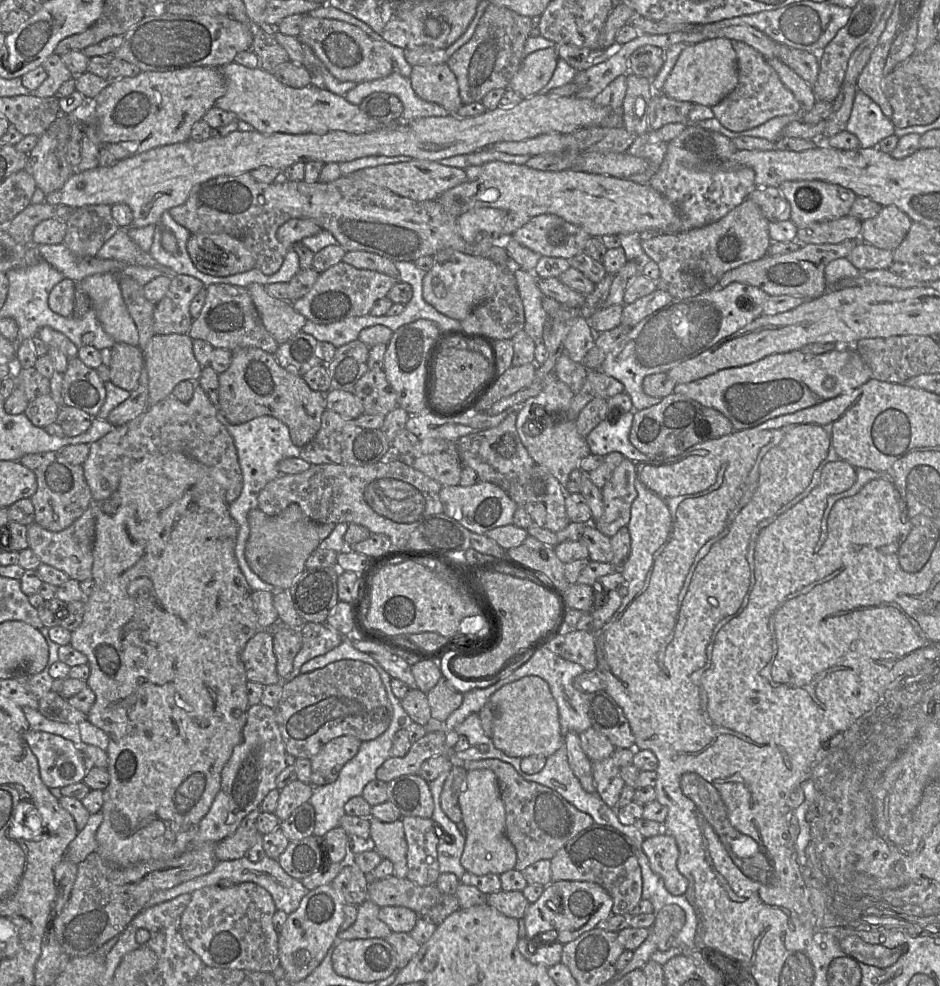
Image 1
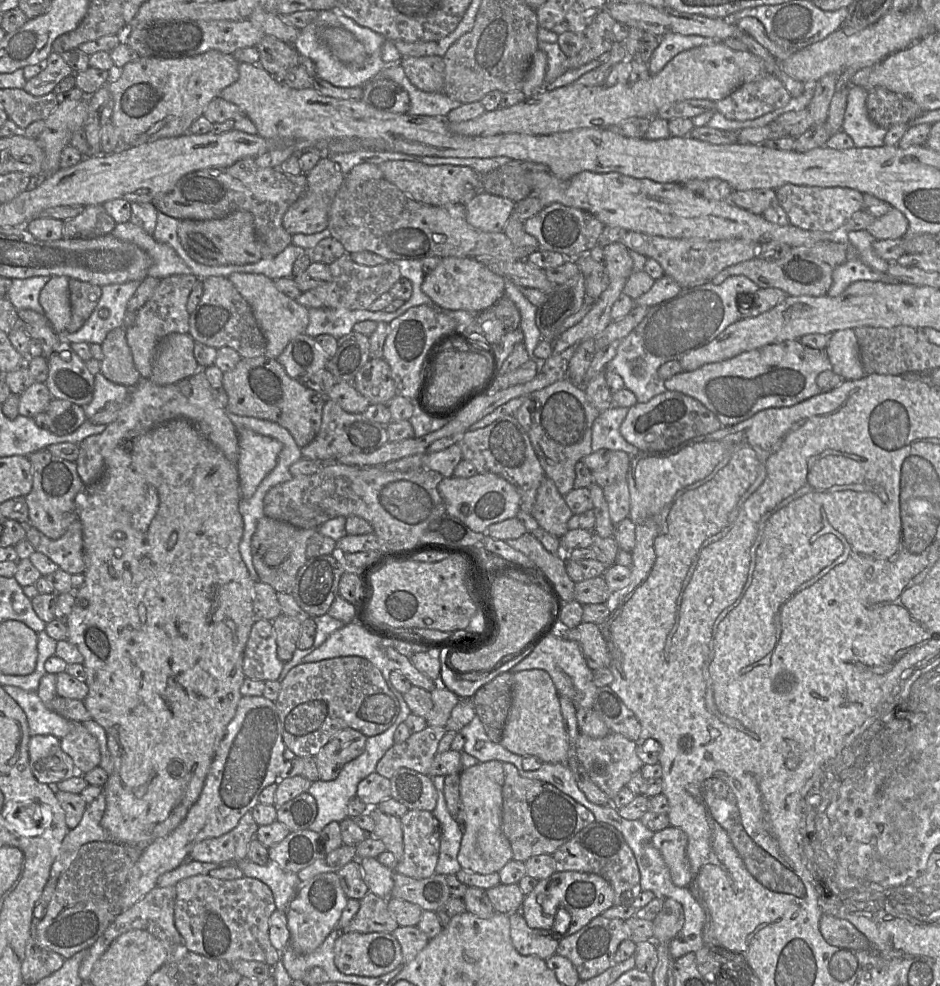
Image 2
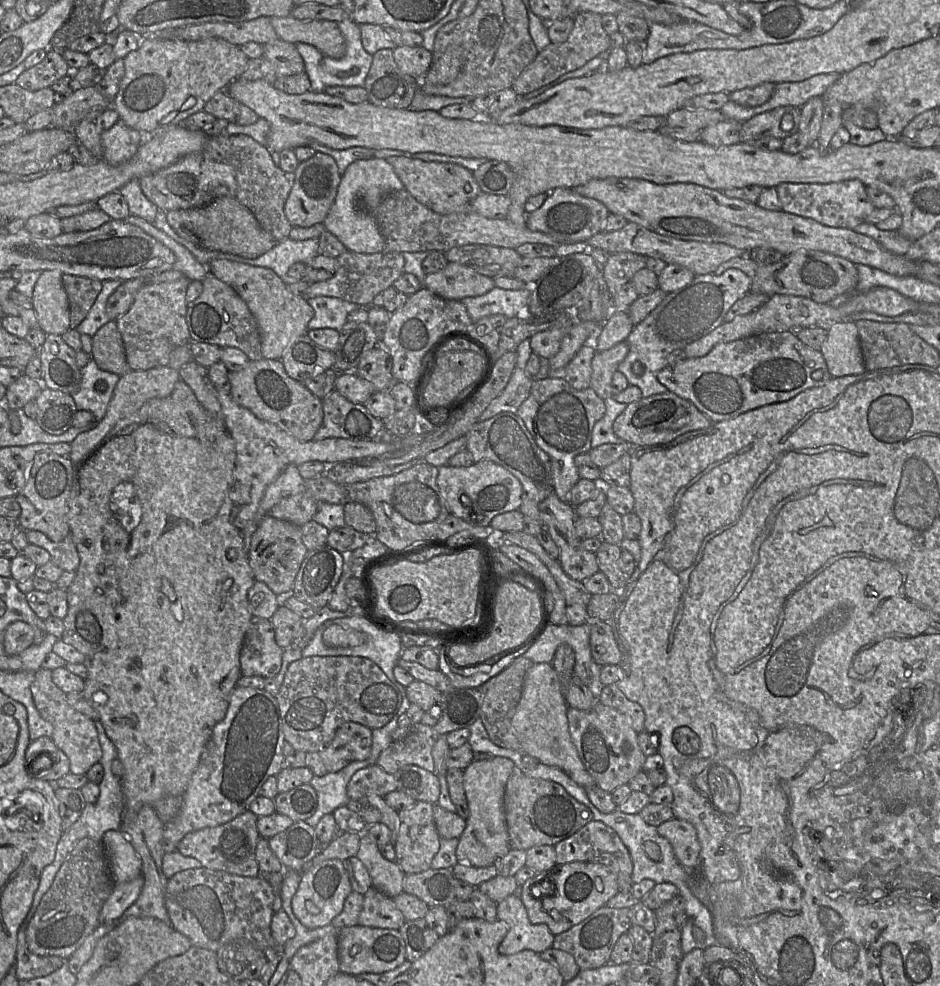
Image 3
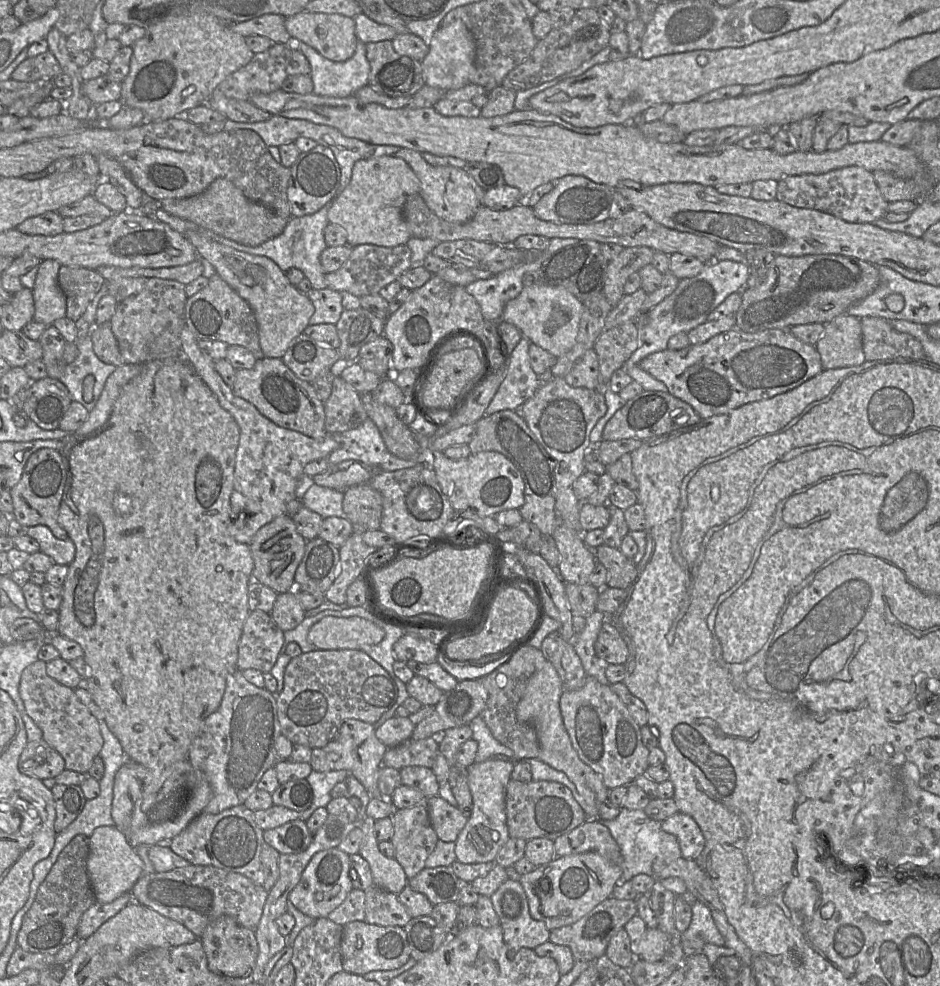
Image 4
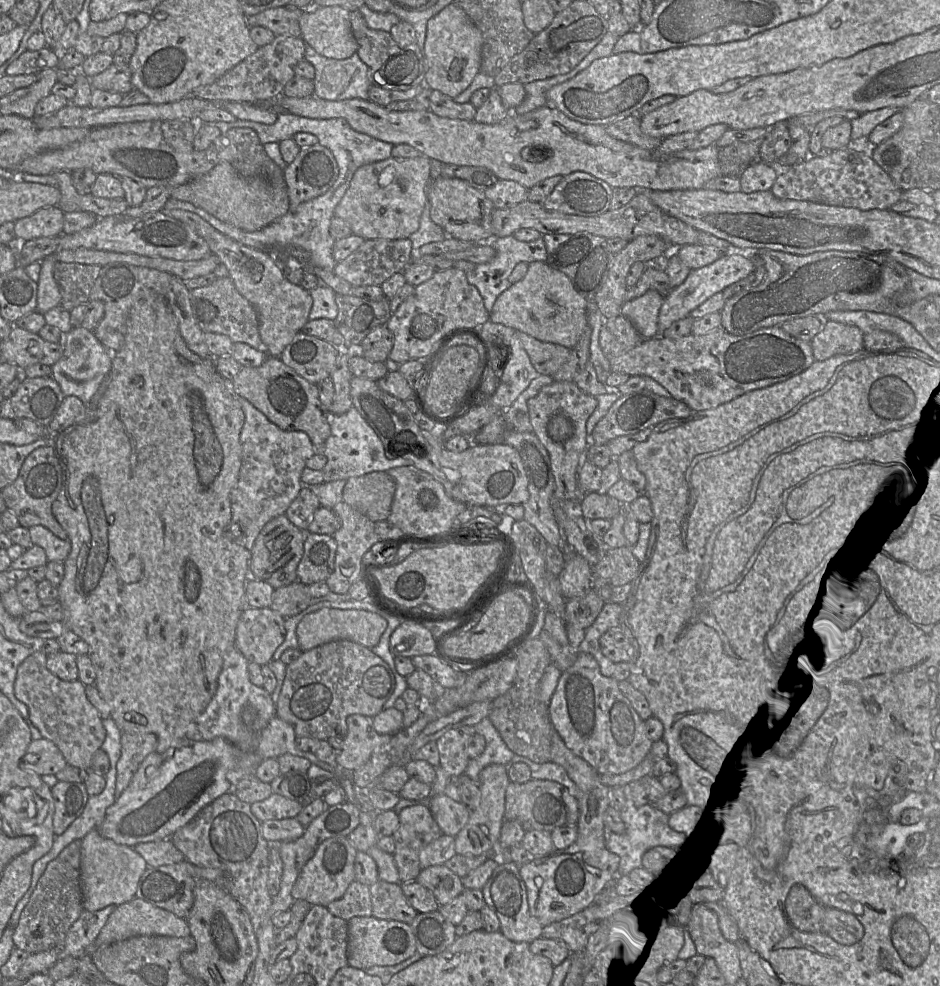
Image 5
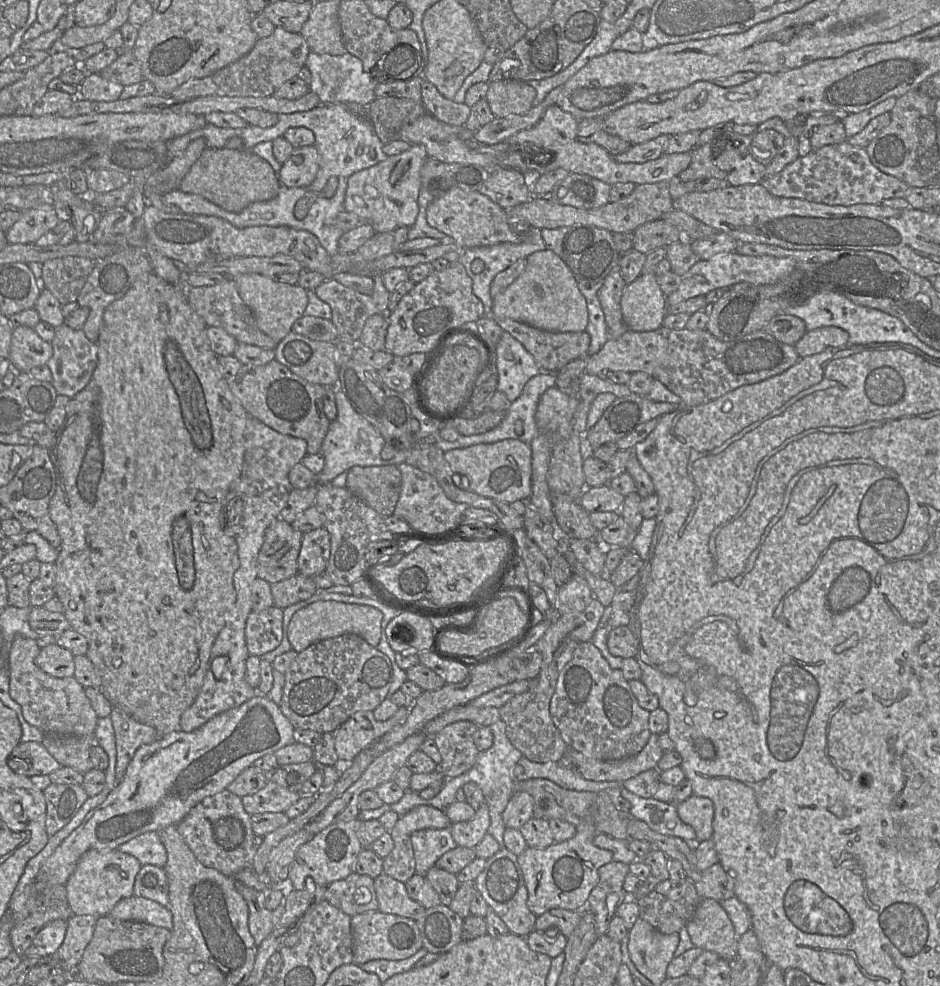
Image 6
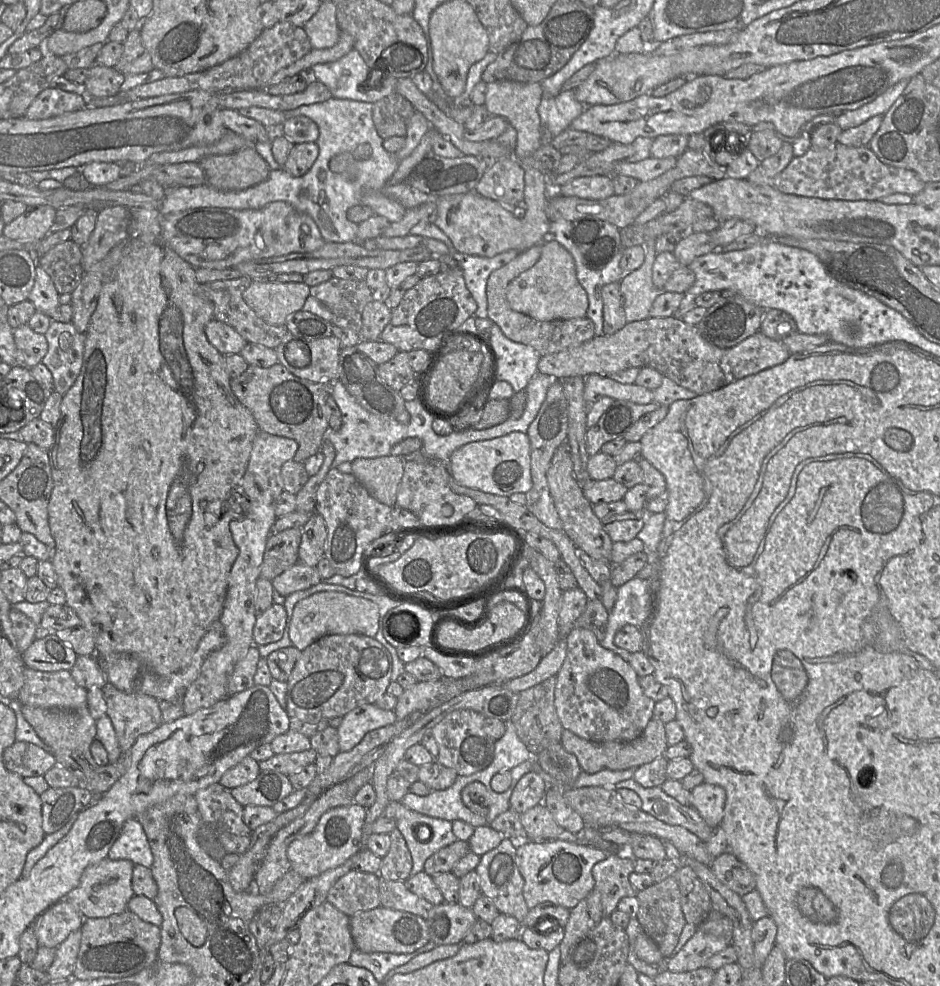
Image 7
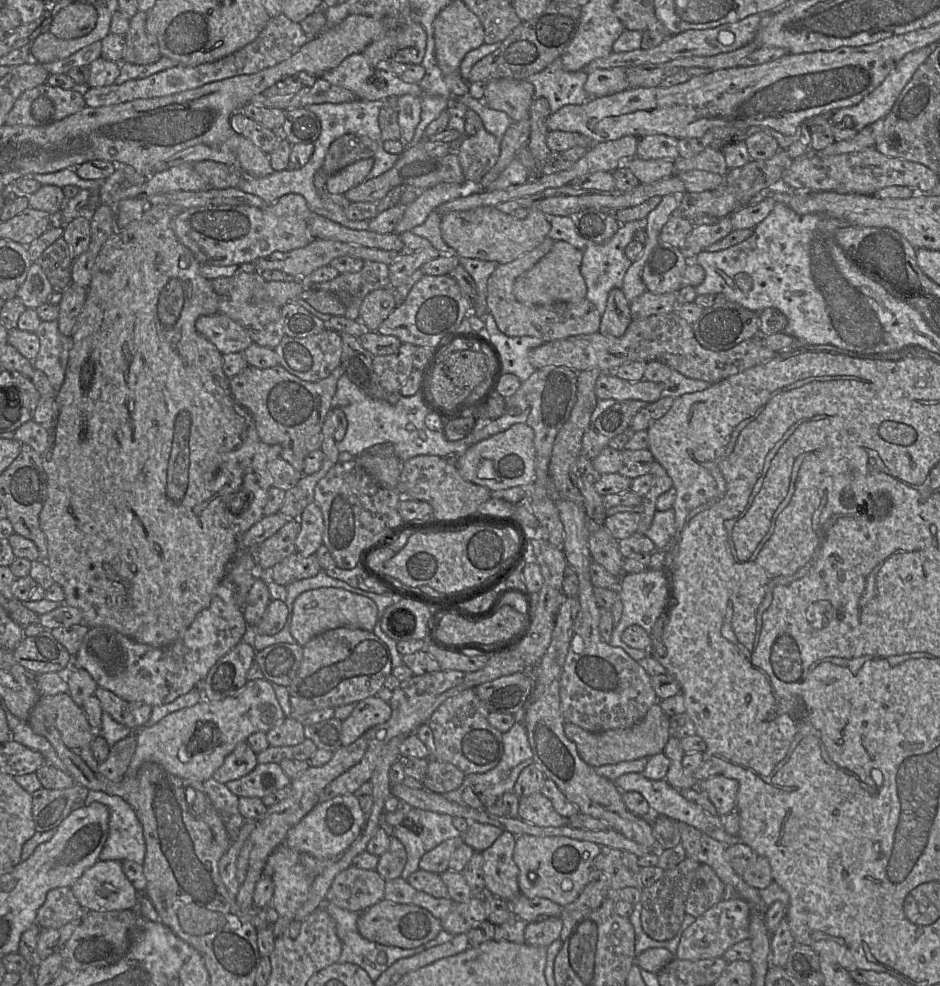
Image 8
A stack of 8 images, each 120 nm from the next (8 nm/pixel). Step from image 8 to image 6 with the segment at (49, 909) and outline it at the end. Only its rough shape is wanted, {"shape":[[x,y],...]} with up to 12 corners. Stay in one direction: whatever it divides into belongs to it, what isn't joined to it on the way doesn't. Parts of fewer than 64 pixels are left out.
{"shape":[[68,920],[44,926],[24,953],[25,958],[56,955]]}

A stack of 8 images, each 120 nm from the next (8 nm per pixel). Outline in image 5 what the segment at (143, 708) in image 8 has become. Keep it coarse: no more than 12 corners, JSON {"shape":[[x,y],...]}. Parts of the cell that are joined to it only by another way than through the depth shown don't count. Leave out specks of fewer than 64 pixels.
{"shape":[[153,733],[121,734],[115,800],[145,757],[155,751]]}

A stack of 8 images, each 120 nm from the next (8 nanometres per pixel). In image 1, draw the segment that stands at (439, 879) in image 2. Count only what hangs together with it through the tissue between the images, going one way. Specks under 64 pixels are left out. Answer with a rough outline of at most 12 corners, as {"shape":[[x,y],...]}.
{"shape":[[391,875],[368,884],[380,908],[403,906],[419,914],[443,895],[437,885],[419,886]]}

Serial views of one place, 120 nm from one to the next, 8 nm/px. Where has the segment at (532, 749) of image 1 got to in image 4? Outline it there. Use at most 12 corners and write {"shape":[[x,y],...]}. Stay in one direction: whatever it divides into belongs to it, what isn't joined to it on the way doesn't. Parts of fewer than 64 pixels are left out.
{"shape":[[549,661],[529,678],[516,718],[535,729],[538,759],[565,773],[601,821],[610,790],[580,760],[559,707]]}

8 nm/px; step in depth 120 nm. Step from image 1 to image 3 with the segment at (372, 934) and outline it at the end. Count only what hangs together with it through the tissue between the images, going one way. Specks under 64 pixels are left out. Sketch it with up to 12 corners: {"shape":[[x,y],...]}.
{"shape":[[374,887],[363,896],[358,925],[400,929],[406,922],[393,898]]}

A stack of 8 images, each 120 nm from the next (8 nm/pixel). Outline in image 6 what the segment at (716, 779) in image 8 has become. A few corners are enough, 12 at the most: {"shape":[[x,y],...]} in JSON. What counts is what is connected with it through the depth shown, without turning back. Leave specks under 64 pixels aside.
{"shape":[[692,795],[677,814],[694,829],[697,842],[712,838],[714,805]]}

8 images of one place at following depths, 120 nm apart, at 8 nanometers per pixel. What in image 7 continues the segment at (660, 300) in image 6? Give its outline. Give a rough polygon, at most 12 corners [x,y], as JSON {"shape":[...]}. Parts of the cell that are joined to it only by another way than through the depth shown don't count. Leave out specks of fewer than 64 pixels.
{"shape":[[656,239],[643,264],[620,280],[627,323],[650,316],[660,291],[652,281]]}

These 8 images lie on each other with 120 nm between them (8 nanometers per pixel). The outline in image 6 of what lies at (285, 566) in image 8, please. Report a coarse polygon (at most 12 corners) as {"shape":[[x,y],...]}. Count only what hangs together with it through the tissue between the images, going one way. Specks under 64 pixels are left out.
{"shape":[[300,572],[271,584],[281,609],[310,598],[314,578]]}

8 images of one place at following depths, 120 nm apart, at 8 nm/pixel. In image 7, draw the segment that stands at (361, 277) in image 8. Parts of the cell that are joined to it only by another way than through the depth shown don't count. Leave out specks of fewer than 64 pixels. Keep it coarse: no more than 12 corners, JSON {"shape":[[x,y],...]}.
{"shape":[[383,269],[364,280],[332,277],[310,294],[332,312],[332,324],[361,333],[362,313],[385,302]]}

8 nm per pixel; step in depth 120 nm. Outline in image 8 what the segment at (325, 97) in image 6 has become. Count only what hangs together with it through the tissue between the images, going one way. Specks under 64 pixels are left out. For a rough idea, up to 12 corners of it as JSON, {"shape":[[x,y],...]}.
{"shape":[[363,53],[348,56],[320,78],[360,100],[406,94],[419,84],[375,70]]}

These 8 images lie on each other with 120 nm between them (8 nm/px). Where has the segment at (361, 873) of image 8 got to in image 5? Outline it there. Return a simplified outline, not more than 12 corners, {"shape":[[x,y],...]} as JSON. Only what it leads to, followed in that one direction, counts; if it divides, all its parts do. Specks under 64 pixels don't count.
{"shape":[[354,880],[329,903],[345,921],[372,916],[369,886]]}

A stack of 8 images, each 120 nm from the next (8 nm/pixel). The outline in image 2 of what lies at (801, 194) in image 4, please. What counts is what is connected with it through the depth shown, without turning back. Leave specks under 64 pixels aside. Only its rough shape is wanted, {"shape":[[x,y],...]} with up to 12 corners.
{"shape":[[785,184],[776,189],[790,224],[841,233],[863,210],[845,187]]}

